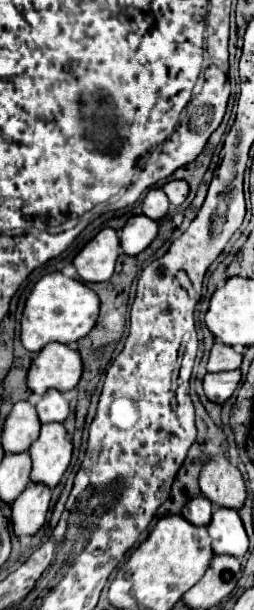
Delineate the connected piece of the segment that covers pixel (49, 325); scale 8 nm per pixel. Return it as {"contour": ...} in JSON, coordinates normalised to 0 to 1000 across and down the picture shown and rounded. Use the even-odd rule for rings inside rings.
{"contour":[[[236,446],[165,452],[102,492],[102,505],[79,528],[87,567],[118,577],[157,577],[197,561],[291,564],[331,554],[378,531],[394,492],[386,485],[307,459],[260,456]]]}

